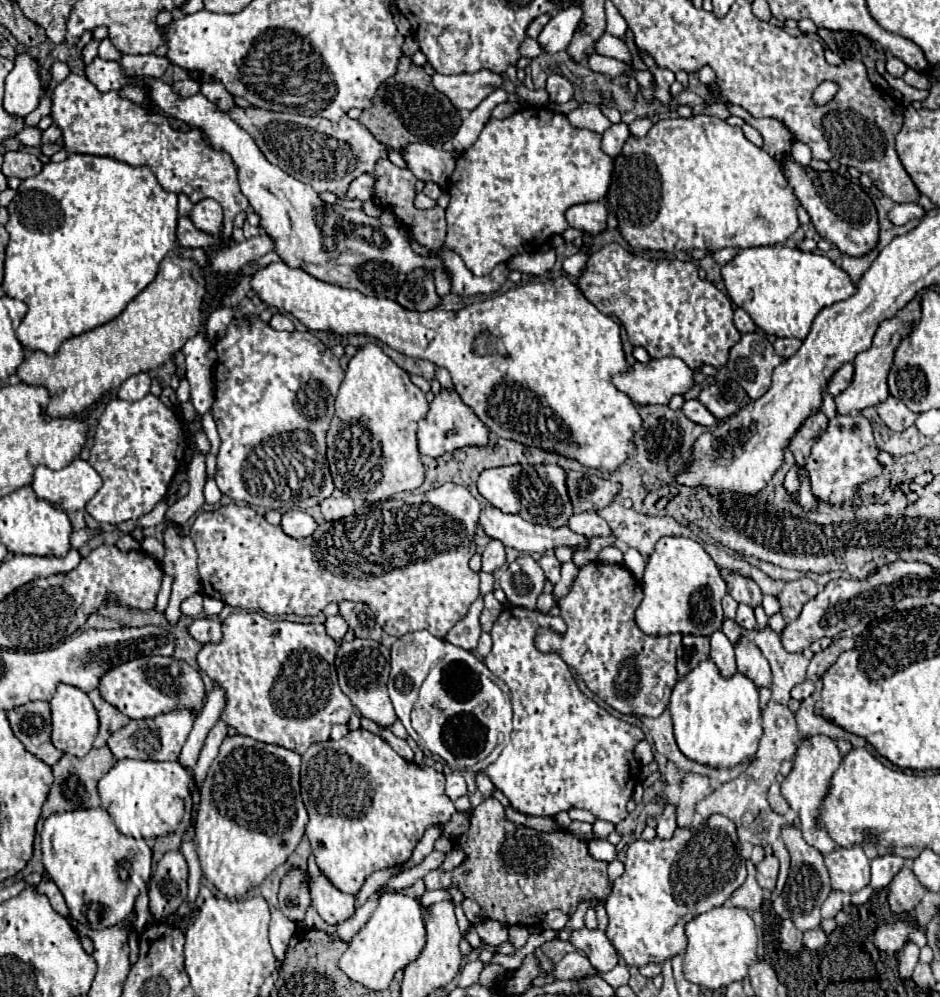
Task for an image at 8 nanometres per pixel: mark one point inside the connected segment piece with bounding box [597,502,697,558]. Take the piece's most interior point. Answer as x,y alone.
641,532

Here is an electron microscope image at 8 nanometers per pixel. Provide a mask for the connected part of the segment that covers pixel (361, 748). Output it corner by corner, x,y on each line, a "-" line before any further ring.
363,728
351,730
339,742
327,740
307,748
301,764
301,798
309,812
305,834
319,870
335,888
349,894
357,894
375,870
405,864
425,828
431,824
447,824
455,814
455,806
445,794
443,774
401,758
385,740

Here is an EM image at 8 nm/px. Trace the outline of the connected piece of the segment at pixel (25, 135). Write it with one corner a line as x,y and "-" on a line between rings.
29,126
29,128
23,128
17,138
25,144
25,146
41,146
41,134
43,130
37,128
37,126

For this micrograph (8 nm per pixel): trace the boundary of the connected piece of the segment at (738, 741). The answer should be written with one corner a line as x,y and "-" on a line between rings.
711,660
701,662
673,688
669,710
675,724
679,750
699,764
711,768
733,768
747,762
755,752
761,728
761,708
757,686
743,674
723,678

